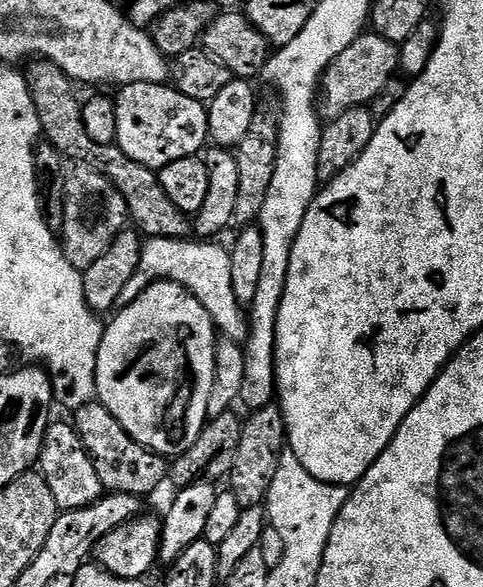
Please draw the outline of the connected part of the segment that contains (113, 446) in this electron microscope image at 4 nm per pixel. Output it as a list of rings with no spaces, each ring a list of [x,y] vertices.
[[[98,400],[90,401],[85,407],[74,410],[73,424],[81,435],[81,443],[97,467],[104,490],[112,493],[128,493],[134,497],[146,498],[162,481],[169,477],[169,465],[163,454],[153,453],[127,434],[125,427],[117,423],[114,415]]]

